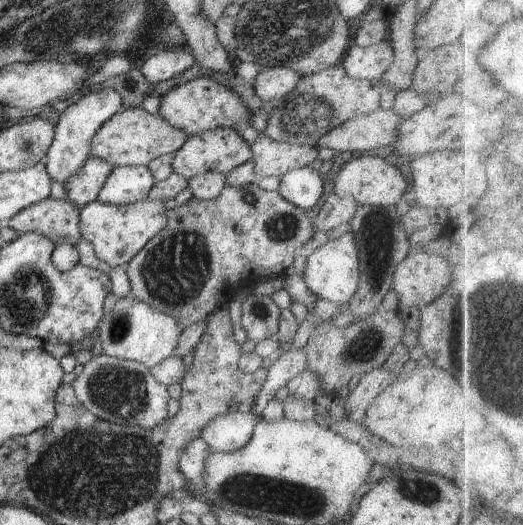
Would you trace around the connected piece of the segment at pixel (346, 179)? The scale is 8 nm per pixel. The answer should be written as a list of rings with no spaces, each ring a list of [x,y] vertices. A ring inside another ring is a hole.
[[[361,156],[347,162],[337,173],[333,182],[333,194],[338,196],[351,195],[358,204],[368,206],[390,206],[397,203],[405,195],[407,181],[399,173],[400,169],[377,156]]]

